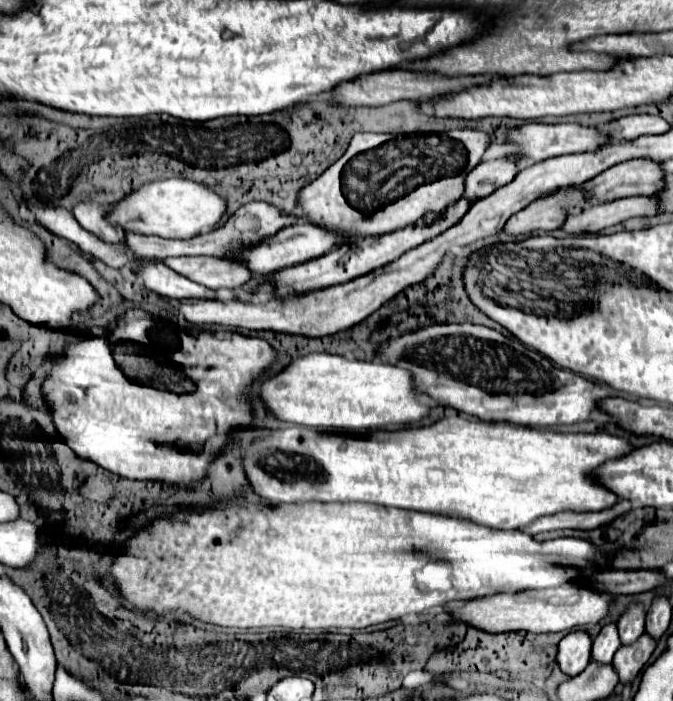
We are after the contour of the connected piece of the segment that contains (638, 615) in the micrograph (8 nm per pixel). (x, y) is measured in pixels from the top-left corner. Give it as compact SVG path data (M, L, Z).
M639 604L629 606L629 610L617 622L617 630L619 630L621 644L635 644L635 640L639 640L639 636L645 632L643 608Z

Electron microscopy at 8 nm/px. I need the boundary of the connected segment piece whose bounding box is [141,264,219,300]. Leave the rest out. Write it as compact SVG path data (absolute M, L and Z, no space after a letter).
M147 264L141 270L141 278L145 282L145 286L153 292L159 292L161 296L169 296L169 298L207 298L207 300L217 300L217 292L209 290L205 286L199 286L179 274L175 274L173 270L169 270L163 264Z

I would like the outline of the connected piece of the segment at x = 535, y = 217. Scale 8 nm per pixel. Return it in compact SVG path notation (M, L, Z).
M561 188L551 196L531 202L521 212L513 214L503 230L511 230L511 236L531 236L533 232L553 232L565 222L569 210L583 210L583 192L577 188Z

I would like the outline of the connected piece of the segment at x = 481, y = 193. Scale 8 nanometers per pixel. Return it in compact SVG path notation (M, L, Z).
M511 156L491 162L481 162L467 174L463 196L467 196L467 200L471 202L481 200L493 194L497 188L511 182L515 174L517 174L517 160Z

